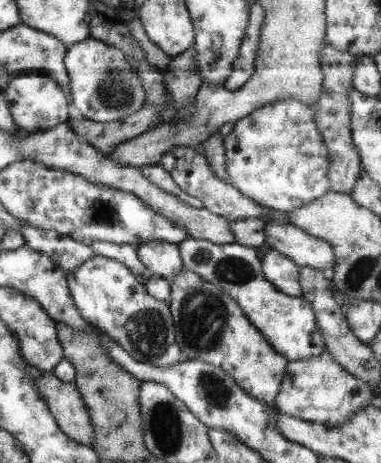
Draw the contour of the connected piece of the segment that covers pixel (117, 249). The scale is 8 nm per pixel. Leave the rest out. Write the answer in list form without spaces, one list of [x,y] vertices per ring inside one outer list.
[[[94,241],[91,243],[91,247],[95,250],[96,255],[109,256],[126,265],[138,279],[139,284],[143,286],[153,277],[152,272],[145,267],[139,257],[138,246]]]

